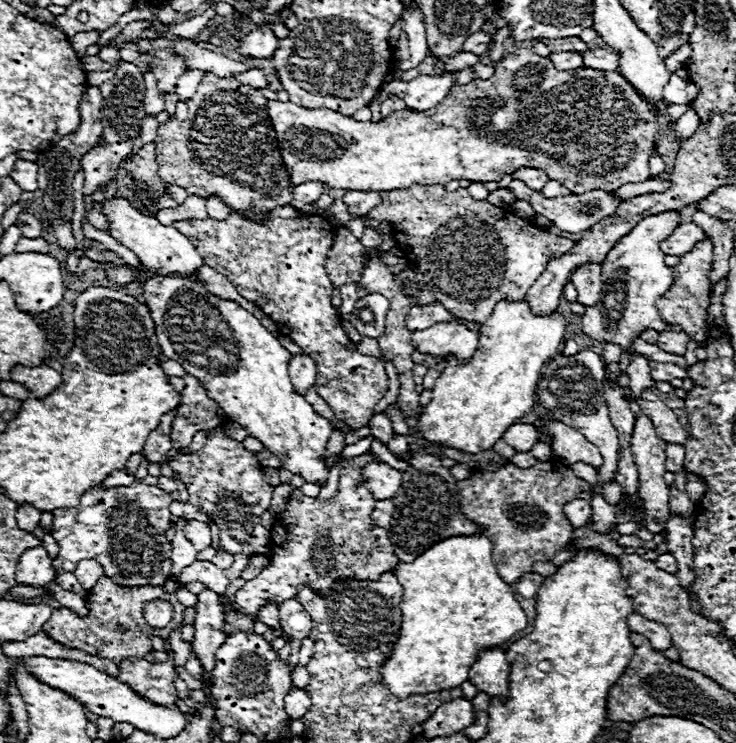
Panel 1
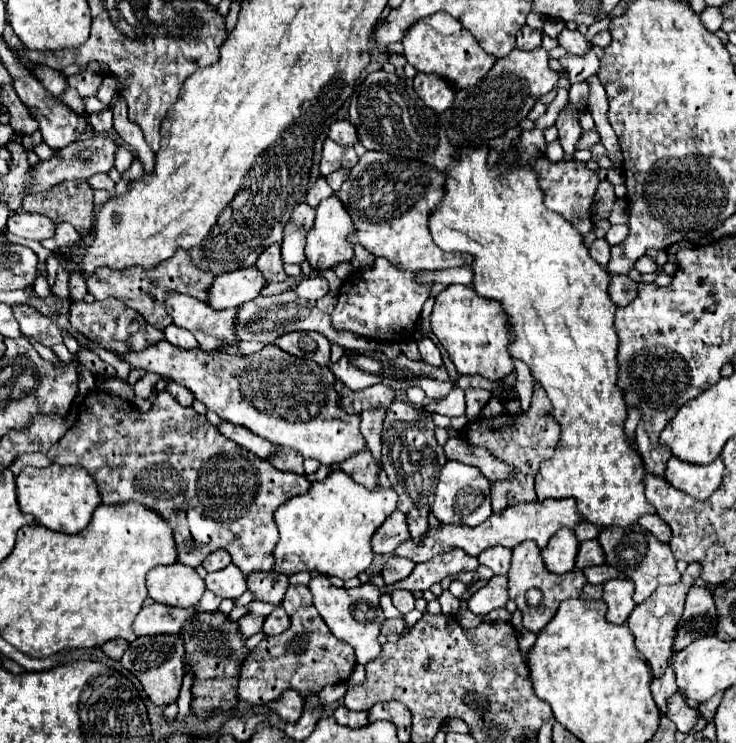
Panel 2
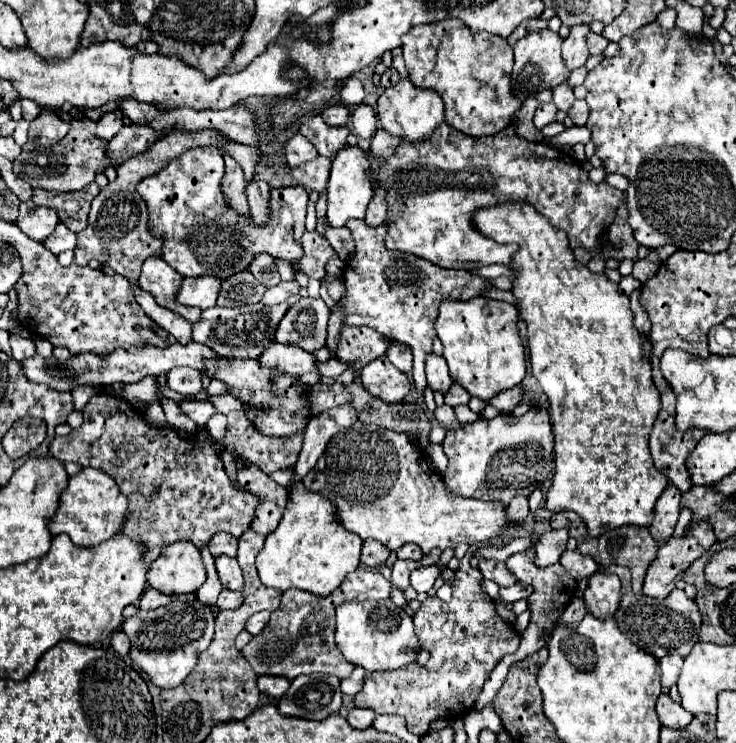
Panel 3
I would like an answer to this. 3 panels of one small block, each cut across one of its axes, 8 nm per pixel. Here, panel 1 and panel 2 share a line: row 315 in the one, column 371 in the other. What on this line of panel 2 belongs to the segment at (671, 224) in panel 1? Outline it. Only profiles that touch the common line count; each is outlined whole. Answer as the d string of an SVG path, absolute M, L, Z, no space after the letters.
M312 578L310 580L310 590L314 594L314 606L318 610L318 614L322 616L322 620L328 624L330 632L342 640L348 642L354 652L356 652L356 660L360 664L366 664L368 660L374 660L380 652L380 644L378 644L378 634L382 630L382 622L386 620L382 608L380 608L380 590L376 584L366 582L360 584L358 588L346 590L346 588L334 588L330 586L330 582L326 578Z

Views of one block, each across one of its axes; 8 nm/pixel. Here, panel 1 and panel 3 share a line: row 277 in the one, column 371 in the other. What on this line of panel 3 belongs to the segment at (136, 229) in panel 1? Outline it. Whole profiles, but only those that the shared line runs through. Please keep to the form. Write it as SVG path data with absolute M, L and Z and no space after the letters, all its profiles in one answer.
M346 146L332 162L330 180L328 180L328 222L330 226L344 226L348 218L364 218L366 206L372 198L372 180L370 180L370 160L368 152L360 146Z

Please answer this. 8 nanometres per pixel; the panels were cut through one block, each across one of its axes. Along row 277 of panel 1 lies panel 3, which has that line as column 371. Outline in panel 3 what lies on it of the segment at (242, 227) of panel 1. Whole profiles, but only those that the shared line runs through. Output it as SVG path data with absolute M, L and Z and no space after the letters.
M348 220L346 228L352 232L356 254L346 262L344 280L346 292L340 304L334 304L328 322L328 342L326 348L336 354L338 336L342 326L370 326L388 340L410 346L414 354L412 380L416 392L422 396L426 390L426 356L432 352L432 342L436 338L434 320L442 300L468 300L486 294L492 286L490 280L472 274L470 270L448 270L422 260L420 256L410 256L402 252L390 252L384 246L386 224L378 228L368 226L364 220Z

